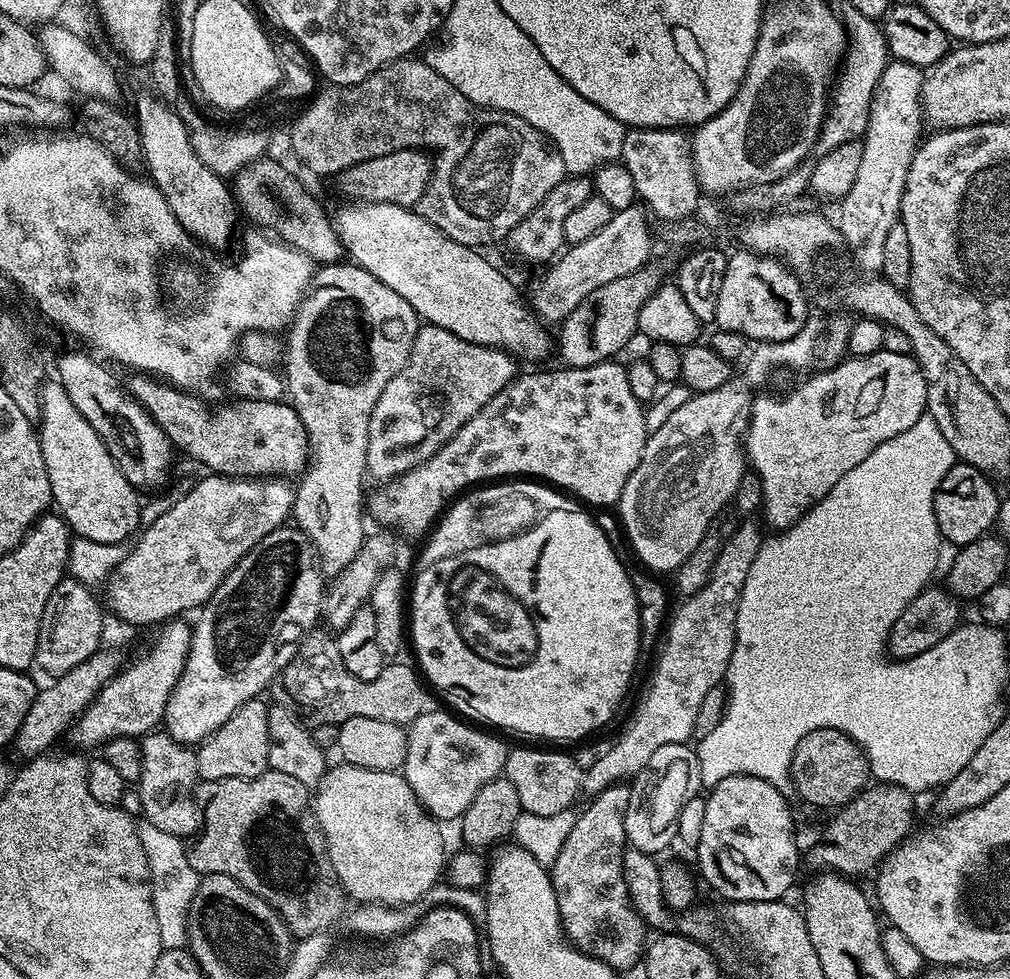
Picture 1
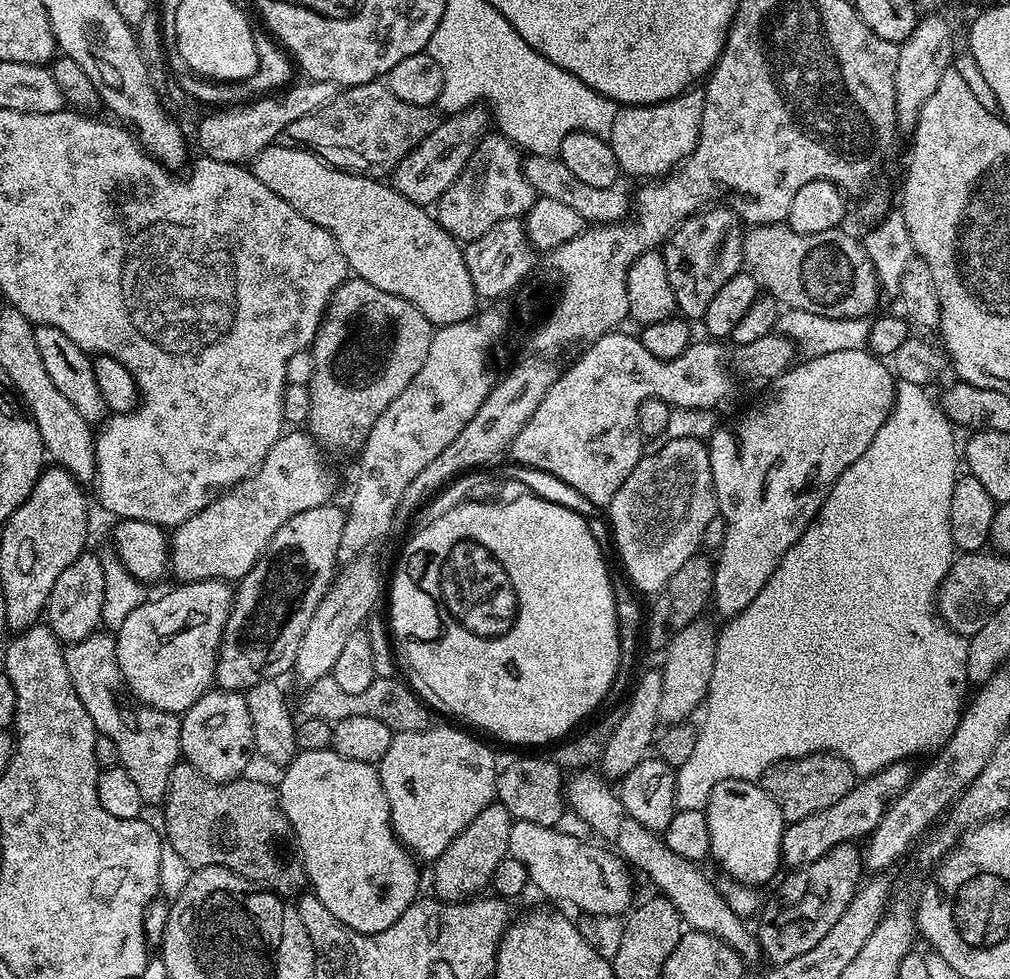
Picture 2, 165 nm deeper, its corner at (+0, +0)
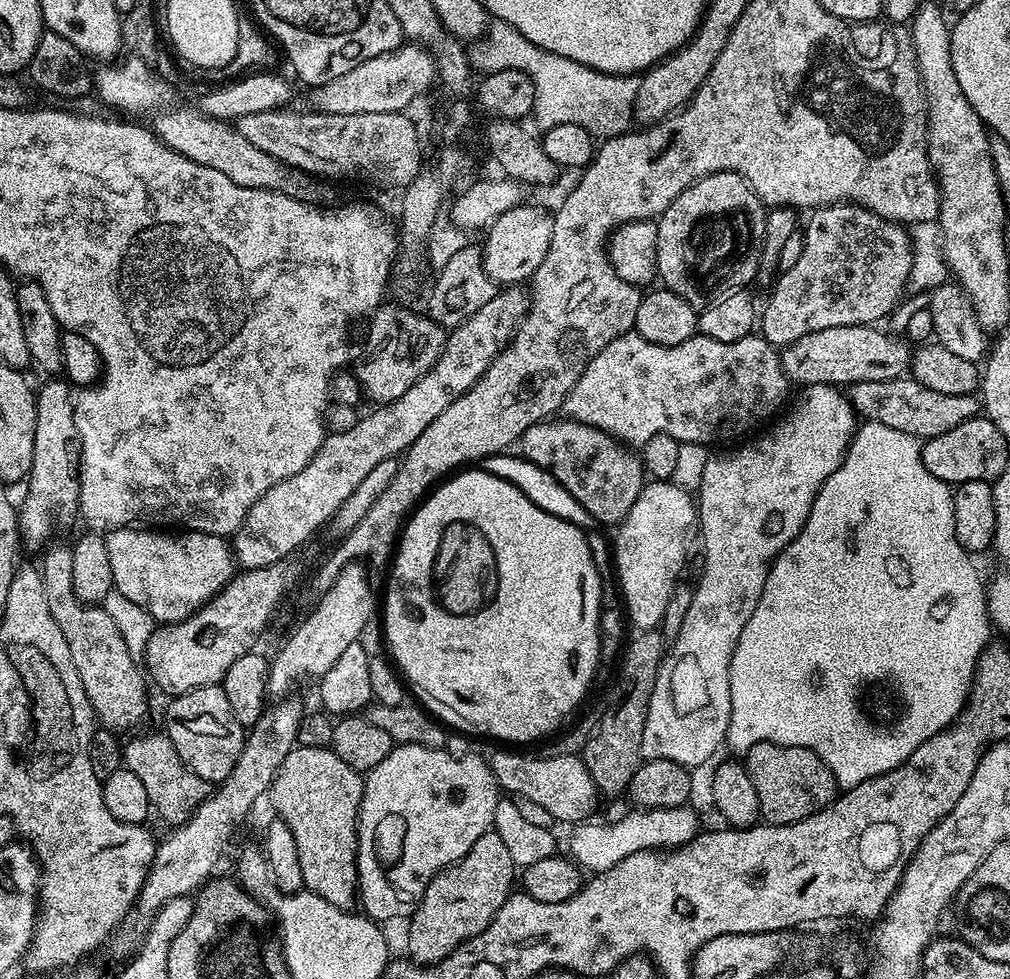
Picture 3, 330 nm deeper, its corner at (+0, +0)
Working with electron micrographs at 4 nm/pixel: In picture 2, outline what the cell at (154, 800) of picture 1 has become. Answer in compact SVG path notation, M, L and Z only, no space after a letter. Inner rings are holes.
M104 630L91 632L82 642L70 644L65 647L66 674L70 674L70 682L82 698L82 706L86 706L86 714L94 722L99 735L110 738L114 746L118 746L119 767L130 774L130 779L138 785L138 791L142 793L145 805L160 806L168 797L170 786L170 774L174 766L181 763L180 755L180 716L175 712L163 712L157 708L151 708L149 704L142 704L131 692L122 678L122 670L118 666L118 654L116 653L116 637Z

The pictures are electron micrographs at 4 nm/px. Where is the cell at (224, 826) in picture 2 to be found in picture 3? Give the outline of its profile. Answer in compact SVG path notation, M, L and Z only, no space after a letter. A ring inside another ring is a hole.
M160 730L148 732L145 736L136 736L133 740L125 739L123 767L138 774L142 786L146 786L146 798L152 804L152 812L160 815L168 826L184 824L194 814L194 810L210 795L208 781L198 778L178 758L178 750L174 750L174 742Z

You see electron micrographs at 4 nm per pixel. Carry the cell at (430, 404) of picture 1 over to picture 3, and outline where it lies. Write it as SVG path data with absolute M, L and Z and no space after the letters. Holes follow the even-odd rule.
M353 562L347 564L338 574L335 582L323 591L320 601L316 604L316 609L293 630L288 636L288 641L280 648L280 653L271 657L268 666L268 694L272 698L284 698L287 692L292 692L296 688L299 680L304 680L307 676L319 678L334 666L334 662L346 650L346 646L357 643L361 639L360 635L364 632L364 627L368 624L368 619L372 616L372 611L377 611L378 600L372 597L372 584L368 581L369 569L363 563Z

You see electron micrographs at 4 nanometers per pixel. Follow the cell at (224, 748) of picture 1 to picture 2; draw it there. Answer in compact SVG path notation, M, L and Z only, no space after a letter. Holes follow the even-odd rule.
M209 690L205 692L194 706L190 706L180 716L180 755L187 763L194 765L208 780L216 780L225 784L228 780L238 780L245 775L244 772L256 752L254 742L254 726L250 718L250 710L246 706L246 695L238 692L223 690Z

